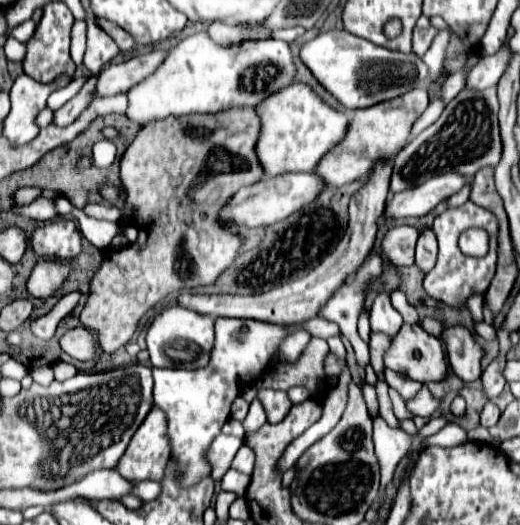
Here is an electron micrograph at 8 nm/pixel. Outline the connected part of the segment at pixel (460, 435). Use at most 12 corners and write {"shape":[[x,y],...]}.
{"shape":[[455,423],[431,435],[431,445],[457,447],[469,443]]}

